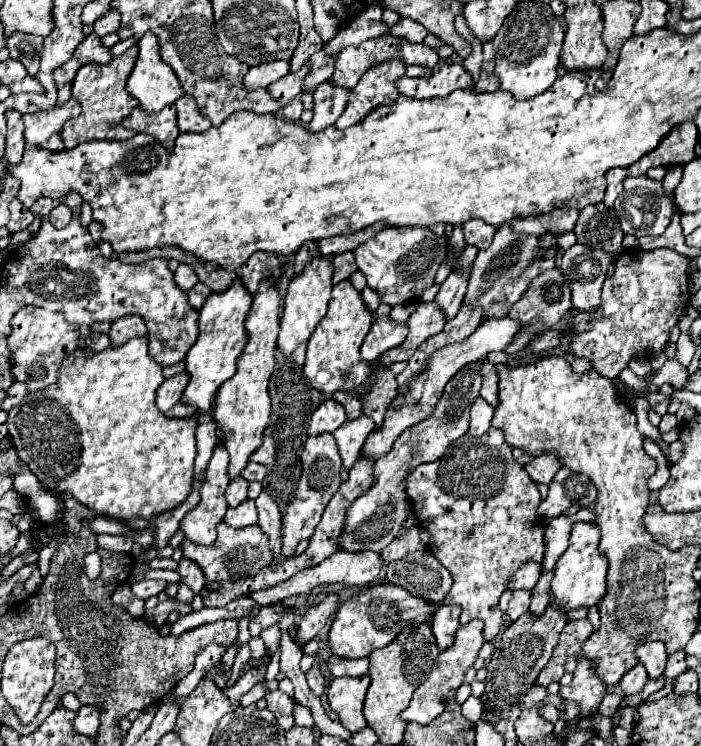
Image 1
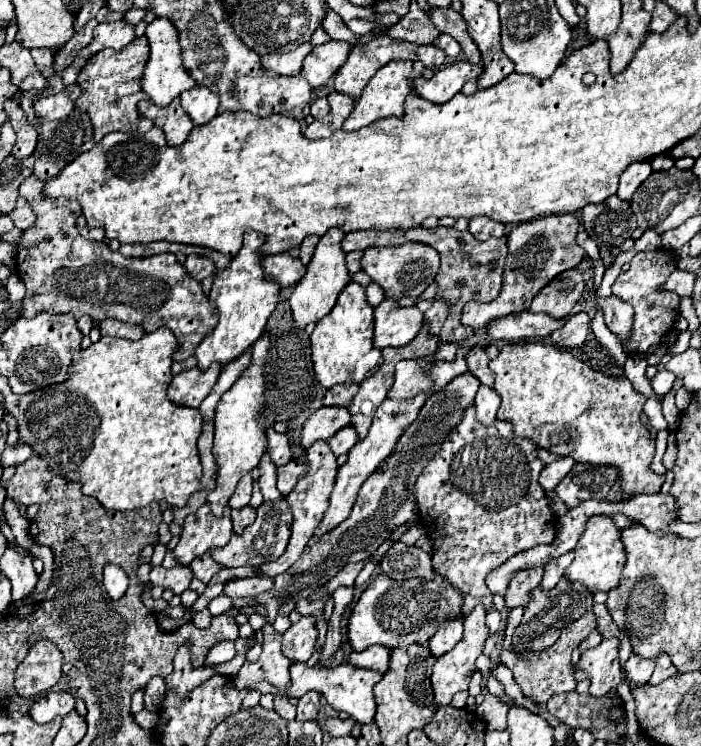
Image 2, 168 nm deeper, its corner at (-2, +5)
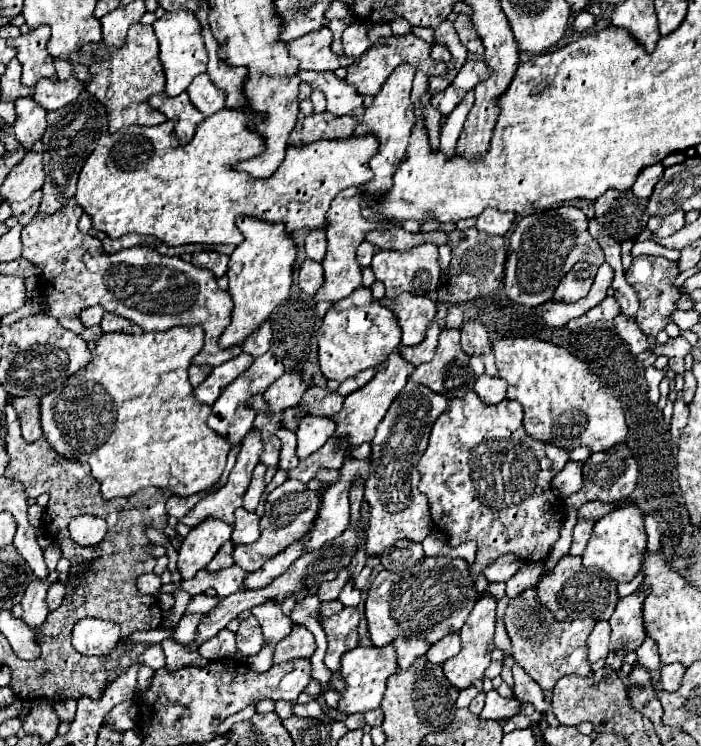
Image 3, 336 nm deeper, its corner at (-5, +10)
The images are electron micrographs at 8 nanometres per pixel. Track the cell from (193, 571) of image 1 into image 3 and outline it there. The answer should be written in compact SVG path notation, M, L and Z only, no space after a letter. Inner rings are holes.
M226 542L218 552L216 552L216 558L210 560L210 564L206 566L208 572L218 572L218 570L224 570L224 568L230 568L234 564L232 560L232 542Z

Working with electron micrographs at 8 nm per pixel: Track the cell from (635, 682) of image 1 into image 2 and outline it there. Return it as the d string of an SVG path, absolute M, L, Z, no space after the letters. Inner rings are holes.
M631 655L627 665L625 665L625 673L627 673L627 679L633 681L633 683L647 683L651 673L653 673L653 667L655 667L655 661L651 659L643 659L639 655Z

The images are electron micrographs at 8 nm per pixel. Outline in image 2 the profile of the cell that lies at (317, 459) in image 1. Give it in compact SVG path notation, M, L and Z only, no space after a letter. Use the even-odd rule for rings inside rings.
M317 441L309 451L307 451L307 457L309 457L309 469L305 473L305 477L297 483L297 487L287 495L287 503L291 507L291 513L293 513L293 525L291 525L291 539L289 539L289 545L287 545L287 551L273 563L265 563L261 565L257 571L259 575L263 577L277 577L281 575L283 571L287 571L301 555L303 547L307 545L307 541L311 539L315 527L321 523L325 511L327 511L327 503L329 503L329 495L333 491L333 485L335 485L335 475L337 475L337 461L335 461L335 455L333 451L329 449L329 445L325 441Z

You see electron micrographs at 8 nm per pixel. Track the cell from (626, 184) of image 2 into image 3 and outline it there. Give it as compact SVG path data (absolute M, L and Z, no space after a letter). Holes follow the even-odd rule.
M660 162L642 168L642 172L638 174L634 186L630 188L632 194L634 194L636 198L648 198L648 194L652 194L652 188L654 188L656 182L660 180L662 172L664 172L664 166L662 166Z

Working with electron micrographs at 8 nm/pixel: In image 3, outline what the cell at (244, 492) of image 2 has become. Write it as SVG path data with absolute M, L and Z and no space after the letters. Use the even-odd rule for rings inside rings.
M260 462L260 464L254 468L254 472L252 472L250 486L248 486L246 494L244 494L244 508L246 508L248 512L254 512L254 510L256 510L258 500L260 500L264 488L266 488L266 484L264 484L264 472L266 472L266 466L264 466L262 462Z

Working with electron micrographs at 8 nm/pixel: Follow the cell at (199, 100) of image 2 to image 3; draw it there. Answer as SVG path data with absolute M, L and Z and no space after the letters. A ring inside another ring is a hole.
M200 74L192 80L192 84L188 86L188 96L190 96L190 102L204 116L212 116L218 110L222 110L224 100L226 100L226 94L222 90L218 90L206 74Z

